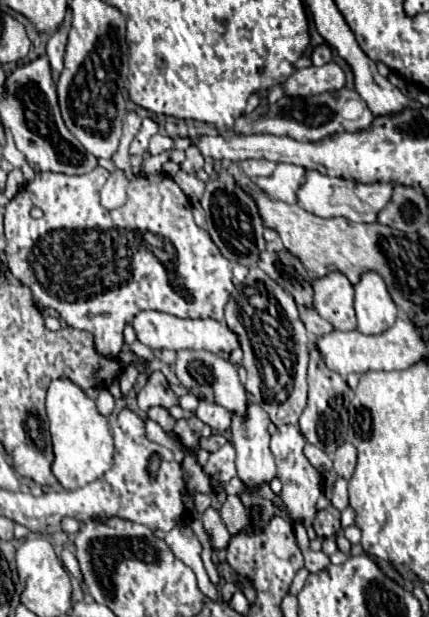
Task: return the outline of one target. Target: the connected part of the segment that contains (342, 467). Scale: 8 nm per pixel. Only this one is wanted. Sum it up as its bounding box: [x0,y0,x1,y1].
[333,443,357,479]

